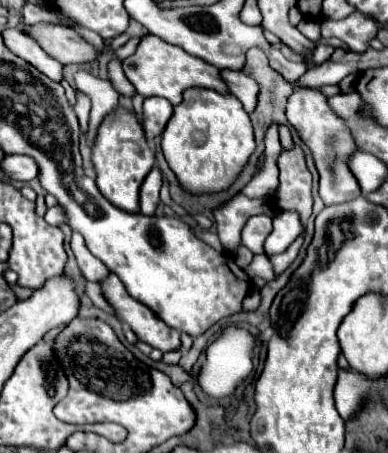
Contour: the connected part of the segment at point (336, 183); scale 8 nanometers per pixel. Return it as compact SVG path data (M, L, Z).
M295 89L295 93L289 97L287 103L287 119L297 129L305 145L311 149L317 171L321 175L319 179L319 195L325 205L339 205L347 203L361 195L361 189L353 177L353 173L347 167L347 157L355 153L355 143L351 139L349 129L343 125L339 117L329 109L325 95L319 93L319 89Z

